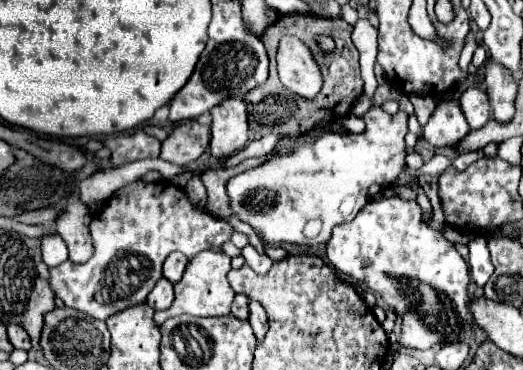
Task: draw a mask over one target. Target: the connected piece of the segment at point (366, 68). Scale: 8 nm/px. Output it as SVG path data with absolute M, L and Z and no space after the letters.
M358 21L354 25L352 41L356 49L360 51L360 67L362 67L362 79L364 79L364 93L374 105L374 91L378 89L378 81L374 75L374 63L376 63L376 29L368 21Z

